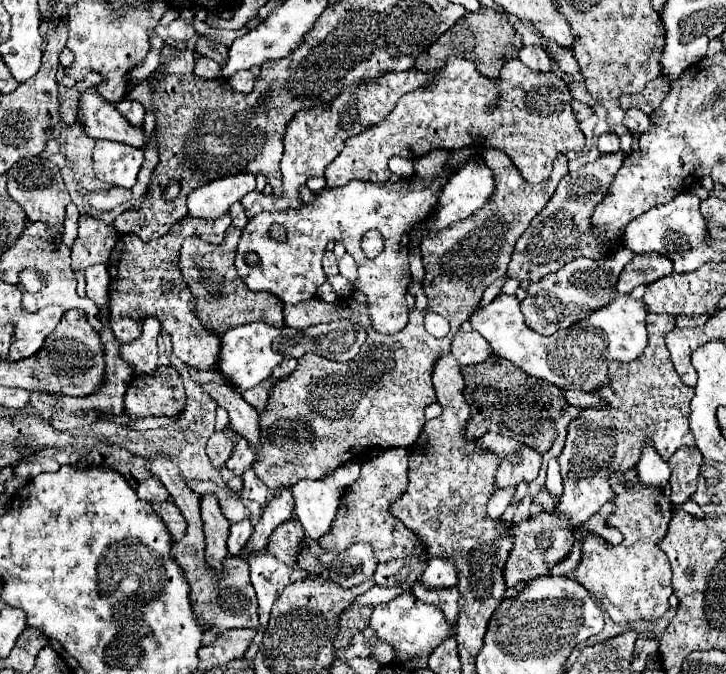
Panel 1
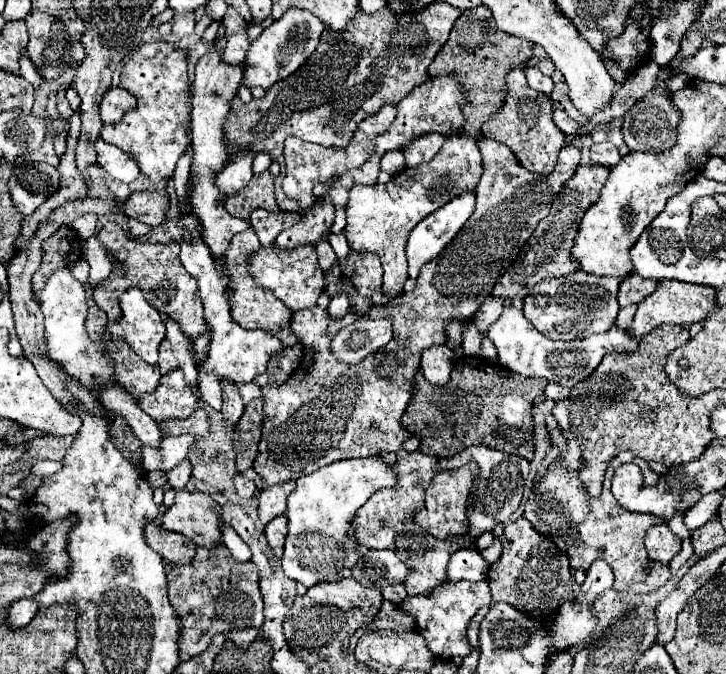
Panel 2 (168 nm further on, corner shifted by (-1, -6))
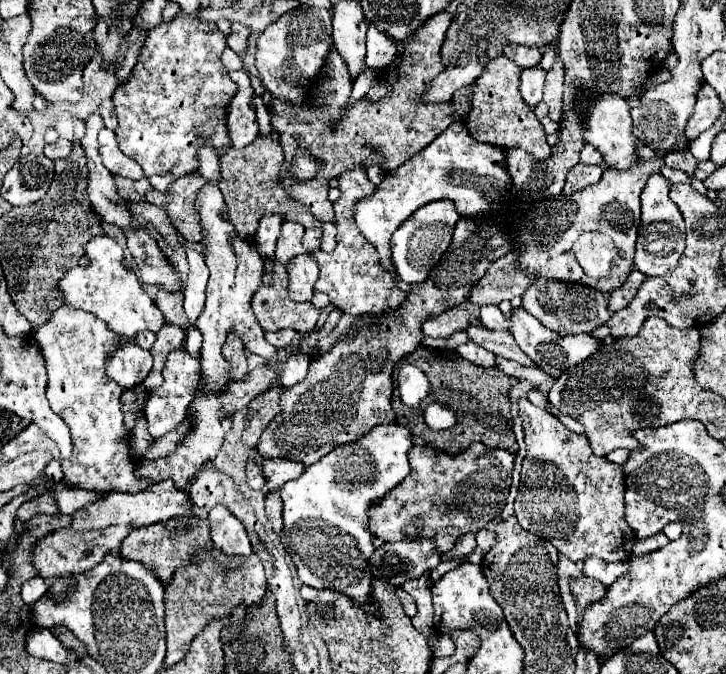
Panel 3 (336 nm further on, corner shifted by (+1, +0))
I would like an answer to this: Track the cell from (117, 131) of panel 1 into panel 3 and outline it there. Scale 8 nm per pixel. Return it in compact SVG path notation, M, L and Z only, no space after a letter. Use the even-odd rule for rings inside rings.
M180 12L170 24L160 24L150 30L130 80L118 86L112 96L118 116L116 140L120 150L142 166L148 182L158 192L166 192L174 180L198 170L198 146L202 144L202 138L216 150L230 146L226 108L234 98L236 84L230 80L228 70L220 60L224 48L226 36L214 26L214 22L204 22L198 16Z

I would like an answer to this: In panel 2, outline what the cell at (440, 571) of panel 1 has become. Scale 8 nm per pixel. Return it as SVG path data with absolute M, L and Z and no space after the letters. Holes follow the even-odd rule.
M472 548L458 550L456 554L452 554L448 564L448 580L452 582L486 580L486 572L488 572L488 564L484 562L482 554Z

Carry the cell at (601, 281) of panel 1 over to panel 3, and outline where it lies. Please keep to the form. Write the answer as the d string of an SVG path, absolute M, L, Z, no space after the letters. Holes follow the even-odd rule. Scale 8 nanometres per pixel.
M534 280L526 294L522 296L522 308L536 316L546 328L558 332L558 334L580 334L580 332L592 332L594 328L606 324L606 320L612 316L608 310L608 296L584 288L582 284L566 284L556 280Z

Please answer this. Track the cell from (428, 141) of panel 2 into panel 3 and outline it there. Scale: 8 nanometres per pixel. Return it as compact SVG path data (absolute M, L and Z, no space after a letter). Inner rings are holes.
M440 12L438 16L432 16L426 20L422 28L414 32L414 36L400 46L400 54L394 58L394 62L384 68L384 78L392 84L392 92L378 100L376 104L370 100L358 100L350 112L342 118L342 108L348 102L348 96L352 92L352 78L348 74L348 68L338 54L336 48L332 48L320 78L308 86L310 100L316 104L312 108L290 108L282 100L272 100L272 128L280 134L280 144L284 148L286 160L282 164L280 178L282 186L294 196L294 200L302 202L314 218L322 222L334 222L334 210L332 202L328 200L328 188L330 180L340 176L346 170L358 168L358 166L380 166L382 170L394 170L400 164L404 164L408 158L412 158L416 152L426 148L438 134L442 134L452 122L454 122L454 108L450 106L418 106L422 100L422 94L426 92L428 84L446 68L440 60L440 48L446 36L446 30L450 26L452 16L448 12ZM338 120L338 128L330 132L330 124ZM298 150L308 150L316 160L322 162L322 168L314 174L314 178L306 182L296 182L294 176L290 176L290 164L294 162L294 156Z

